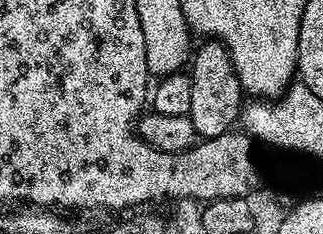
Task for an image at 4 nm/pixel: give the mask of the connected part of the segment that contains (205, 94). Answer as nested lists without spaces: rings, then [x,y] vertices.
[[[211,39],[202,42],[199,48],[197,45],[192,52],[192,67],[188,75],[192,82],[189,118],[194,131],[199,137],[207,136],[211,142],[217,141],[220,134],[231,131],[239,123],[244,111],[244,93],[226,47]]]

